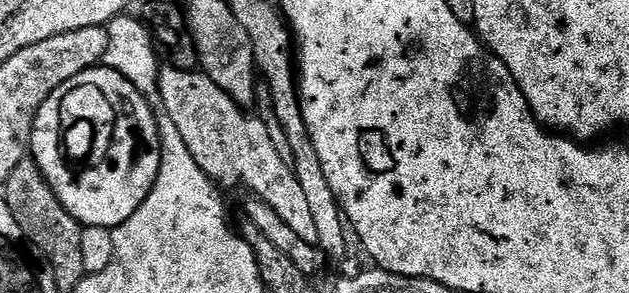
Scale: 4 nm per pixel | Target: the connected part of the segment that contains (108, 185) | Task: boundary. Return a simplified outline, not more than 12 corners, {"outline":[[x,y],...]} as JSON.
{"outline":[[107,67],[44,100],[31,156],[82,226],[158,179],[149,98]]}

